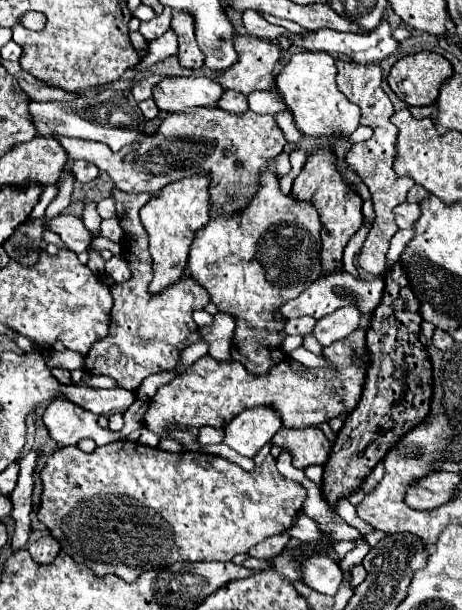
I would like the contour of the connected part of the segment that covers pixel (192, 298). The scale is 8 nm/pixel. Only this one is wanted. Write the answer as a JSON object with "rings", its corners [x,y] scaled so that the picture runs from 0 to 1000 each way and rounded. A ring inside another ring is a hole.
{"rings":[[[247,310],[251,352],[273,382],[264,418],[273,421],[273,411],[277,411],[281,421],[273,421],[273,431],[286,441],[290,454],[273,464],[255,464],[238,470],[242,487],[247,487],[247,503],[238,513],[238,546],[234,552],[199,566],[199,572],[186,582],[186,595],[182,595],[195,615],[242,618],[255,628],[255,634],[277,638],[277,641],[294,641],[299,631],[320,615],[372,605],[385,595],[390,575],[407,569],[411,562],[433,559],[433,549],[424,543],[429,533],[416,523],[416,510],[437,507],[455,497],[446,474],[424,467],[424,461],[416,457],[385,461],[359,477],[351,477],[346,484],[320,480],[320,467],[329,461],[329,428],[320,415],[316,379],[299,356],[303,339],[312,339],[320,326],[325,323],[316,316],[277,320],[277,316]]]}

